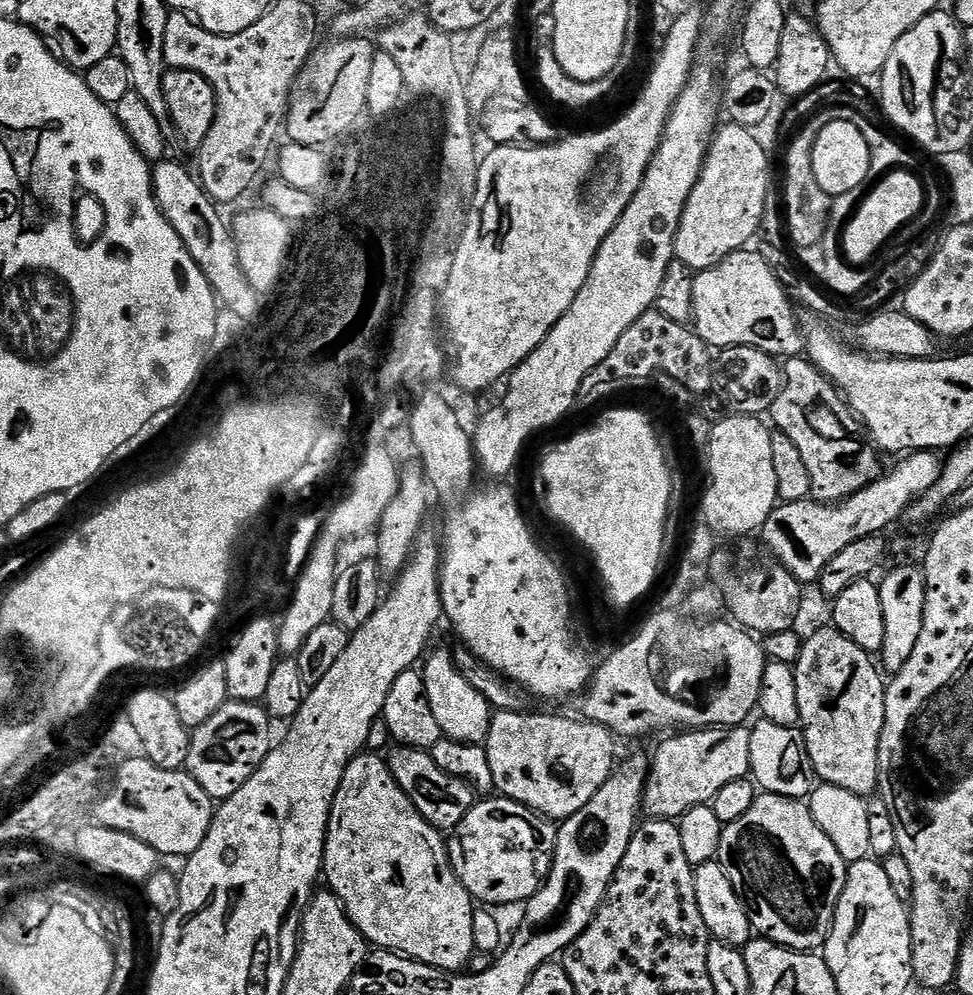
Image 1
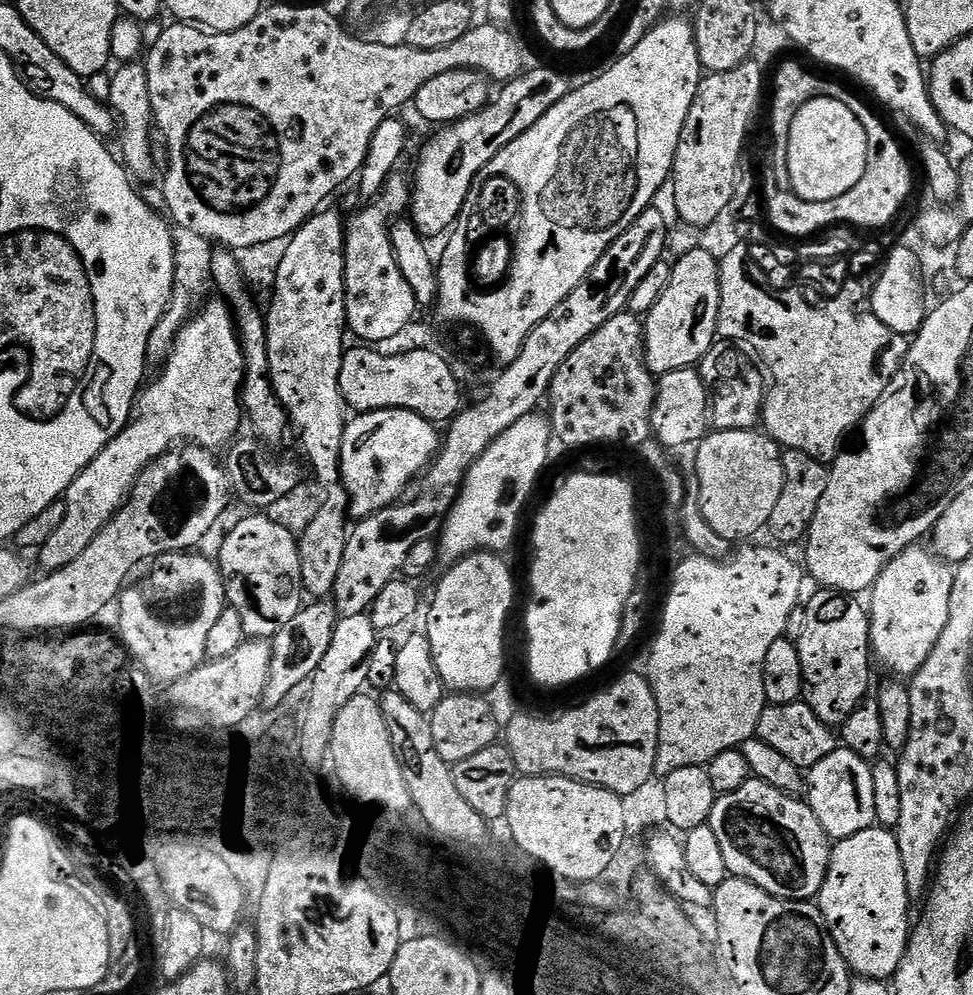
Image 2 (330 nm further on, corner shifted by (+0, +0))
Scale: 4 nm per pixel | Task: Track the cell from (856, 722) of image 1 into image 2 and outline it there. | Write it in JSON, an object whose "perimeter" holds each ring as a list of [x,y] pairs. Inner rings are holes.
{"perimeter":[[[816,590],[812,596],[812,601],[806,604],[804,613],[806,614],[806,626],[802,630],[802,638],[795,641],[796,649],[800,655],[802,662],[802,674],[804,675],[804,690],[802,693],[803,703],[810,706],[810,710],[814,710],[814,714],[818,714],[818,718],[822,718],[822,722],[826,722],[830,726],[839,726],[844,724],[850,714],[854,714],[854,710],[858,710],[858,706],[869,695],[868,679],[872,676],[872,668],[874,669],[873,661],[870,659],[870,626],[868,625],[868,609],[862,603],[859,604],[855,595],[847,592],[834,592],[831,590]]]}

